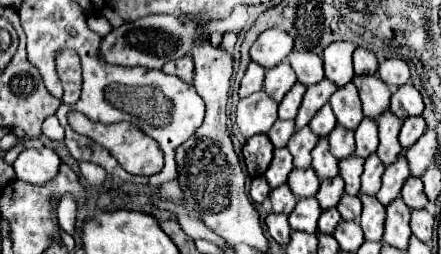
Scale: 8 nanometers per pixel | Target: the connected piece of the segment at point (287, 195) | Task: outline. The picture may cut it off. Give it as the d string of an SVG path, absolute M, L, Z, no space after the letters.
M288 184L274 188L270 192L270 200L272 200L272 210L282 214L290 214L296 206L296 196L292 194L292 190L288 190Z

